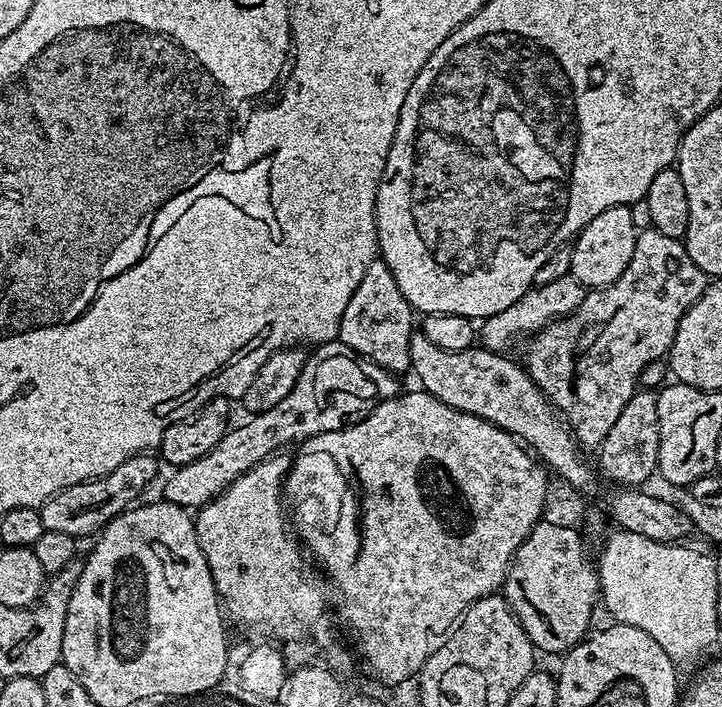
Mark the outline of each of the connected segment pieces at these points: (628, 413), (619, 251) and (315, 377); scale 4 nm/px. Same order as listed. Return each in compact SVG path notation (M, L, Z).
M637 390L630 398L630 402L626 402L626 406L622 406L622 414L618 414L618 422L614 422L610 434L606 434L606 438L598 446L598 453L600 452L599 475L601 472L606 479L613 480L611 482L613 485L640 486L643 485L643 480L650 479L657 471L660 435L658 434L658 402L656 398L657 393L655 391Z
M619 204L613 208L602 210L575 237L571 245L572 267L570 274L585 290L606 288L613 284L626 270L630 258L634 258L634 246L638 235L636 220L632 217L633 209L627 204Z
M333 342L319 345L313 352L298 374L294 388L282 402L265 413L246 419L248 421L237 428L236 425L229 427L222 442L218 442L210 454L171 473L173 476L164 484L163 499L167 503L179 508L199 510L215 496L221 496L239 476L246 474L246 470L277 455L287 444L295 445L323 432L342 430L358 424L382 402L396 399L397 377L370 362L365 356L359 356L350 350L350 346Z

